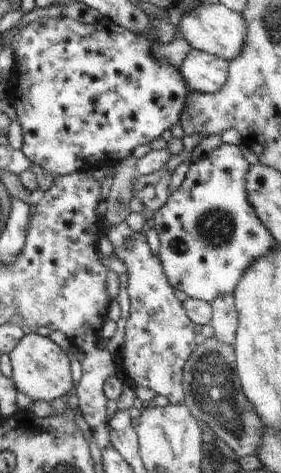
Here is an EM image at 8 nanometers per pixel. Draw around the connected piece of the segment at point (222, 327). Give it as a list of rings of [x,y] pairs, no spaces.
[[[223,294],[210,305],[213,311],[209,325],[214,328],[214,336],[222,343],[233,346],[239,325],[233,295]]]

